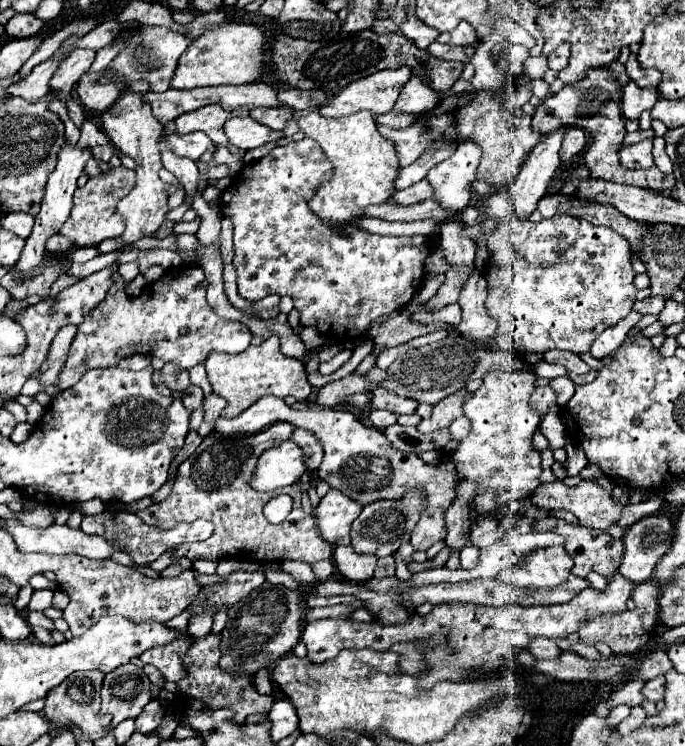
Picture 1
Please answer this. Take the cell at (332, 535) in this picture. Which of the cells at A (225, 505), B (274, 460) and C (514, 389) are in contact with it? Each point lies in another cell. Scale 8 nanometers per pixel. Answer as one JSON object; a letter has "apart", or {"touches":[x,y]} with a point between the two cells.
{"A":{"touches":[319,531]},"B":"apart","C":{"touches":[347,496]}}

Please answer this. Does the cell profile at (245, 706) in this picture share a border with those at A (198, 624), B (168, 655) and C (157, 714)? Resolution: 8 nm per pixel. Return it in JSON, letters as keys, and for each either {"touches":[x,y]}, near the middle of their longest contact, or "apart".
{"A":{"touches":[202,638]},"B":{"touches":[184,662]},"C":"apart"}

